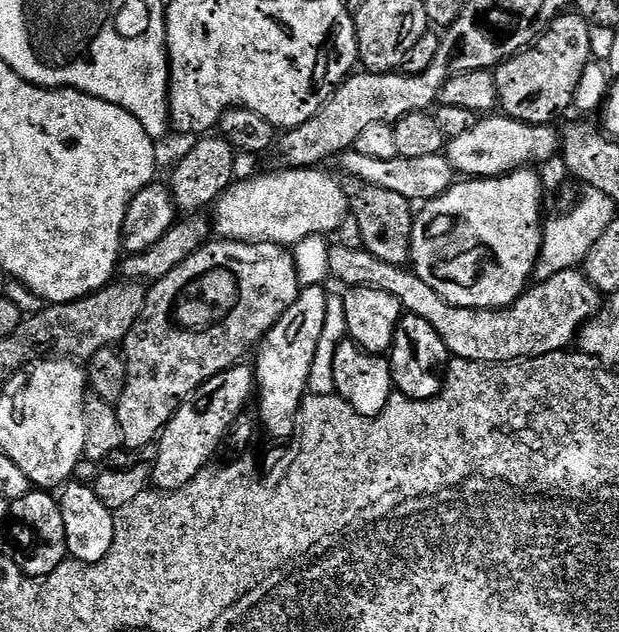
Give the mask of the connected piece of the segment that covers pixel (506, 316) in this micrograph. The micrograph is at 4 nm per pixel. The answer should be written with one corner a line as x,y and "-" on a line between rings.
335,244
330,247
329,254
329,273
333,280
337,279
349,288
369,286
389,292
390,295
399,300
406,313
421,316
421,320
429,320
429,324
433,324
433,328
441,336
441,340
447,345
448,351
454,357
474,362
517,362
524,358
536,358
558,350
567,350
570,347
570,342
572,345
576,341
579,331
592,321
601,310
601,302
599,306
601,291
588,280
586,273
579,268
557,272
551,279
532,285
510,308
474,310
473,308
461,308
449,304
444,298
437,296
437,292
428,290
427,285
415,273
408,272
406,267
385,263
365,249
353,250

